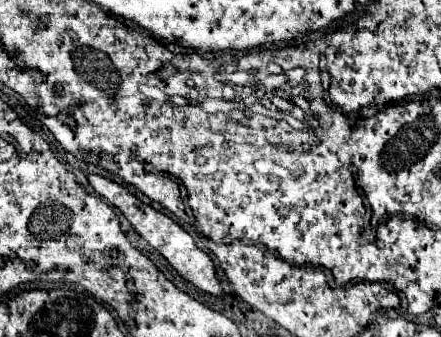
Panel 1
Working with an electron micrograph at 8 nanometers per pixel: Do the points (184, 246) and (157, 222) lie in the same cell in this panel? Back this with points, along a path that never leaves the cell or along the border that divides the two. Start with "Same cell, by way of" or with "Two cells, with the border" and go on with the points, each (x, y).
Same cell, by way of (167, 239)

